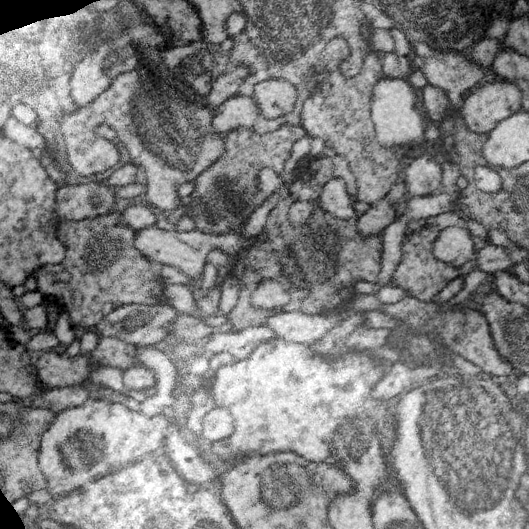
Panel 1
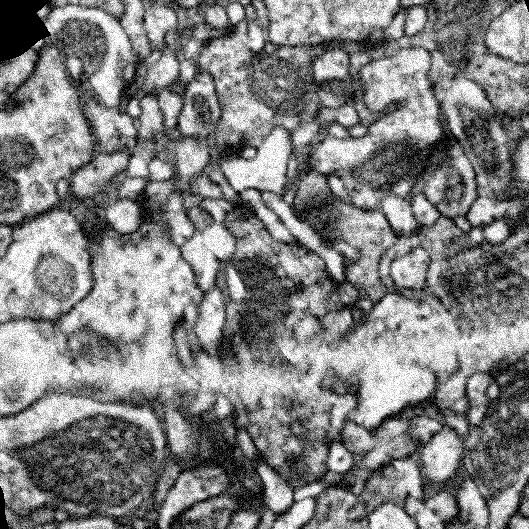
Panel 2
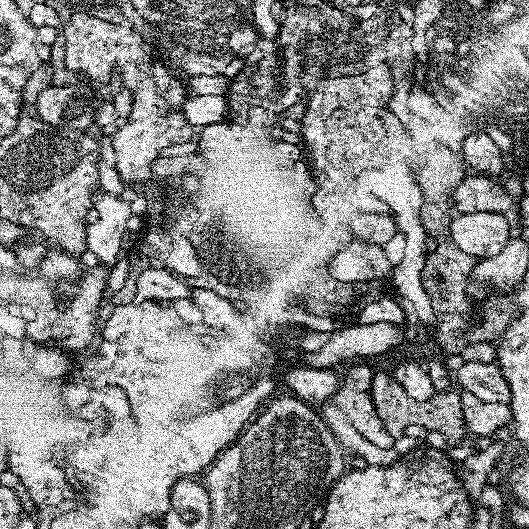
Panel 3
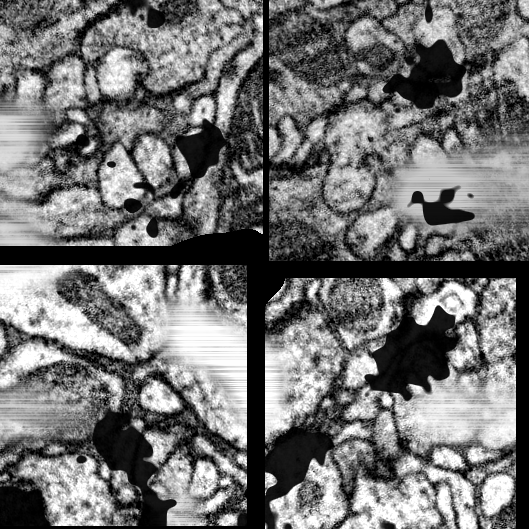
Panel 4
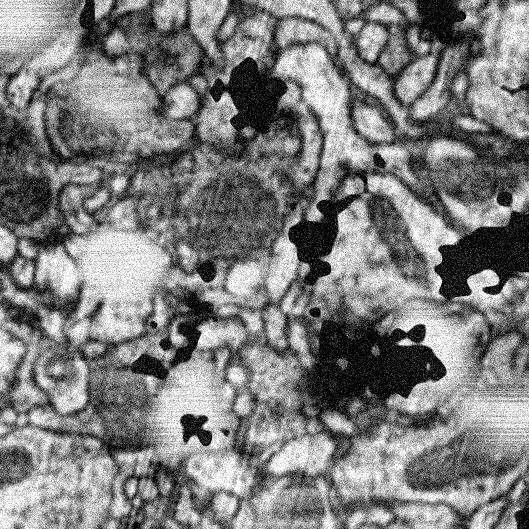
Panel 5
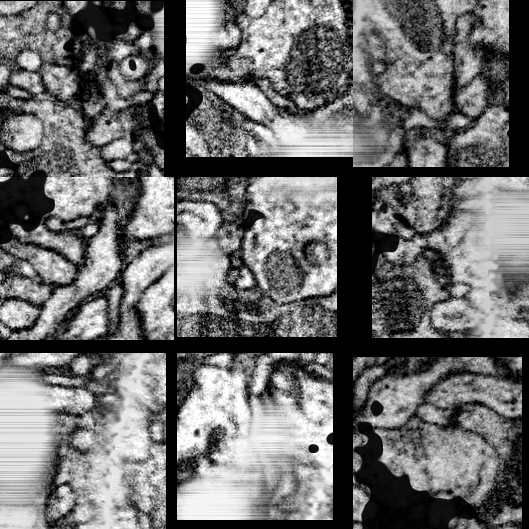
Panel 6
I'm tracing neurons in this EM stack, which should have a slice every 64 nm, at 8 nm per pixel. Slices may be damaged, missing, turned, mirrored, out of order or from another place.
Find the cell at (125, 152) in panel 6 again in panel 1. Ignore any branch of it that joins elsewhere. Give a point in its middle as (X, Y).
(30, 299)

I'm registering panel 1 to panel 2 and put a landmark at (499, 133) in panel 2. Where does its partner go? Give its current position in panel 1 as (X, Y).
(129, 27)

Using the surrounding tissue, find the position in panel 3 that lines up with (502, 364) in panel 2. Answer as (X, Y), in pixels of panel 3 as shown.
(409, 70)

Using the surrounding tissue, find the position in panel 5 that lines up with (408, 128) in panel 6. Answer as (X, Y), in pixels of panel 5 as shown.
(338, 445)

